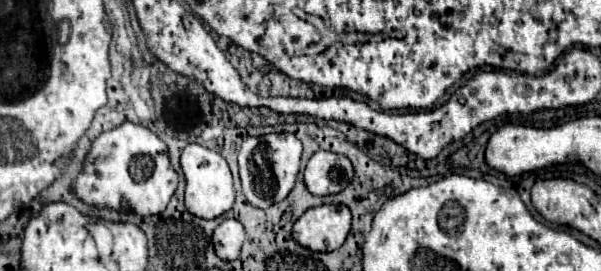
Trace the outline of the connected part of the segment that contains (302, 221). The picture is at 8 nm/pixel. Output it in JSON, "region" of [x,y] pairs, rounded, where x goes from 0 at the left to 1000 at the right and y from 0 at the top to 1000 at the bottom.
{"region":[[[527,760],[511,775],[488,834],[484,871],[498,908],[524,930],[561,923],[584,849],[584,782],[577,760]]]}

